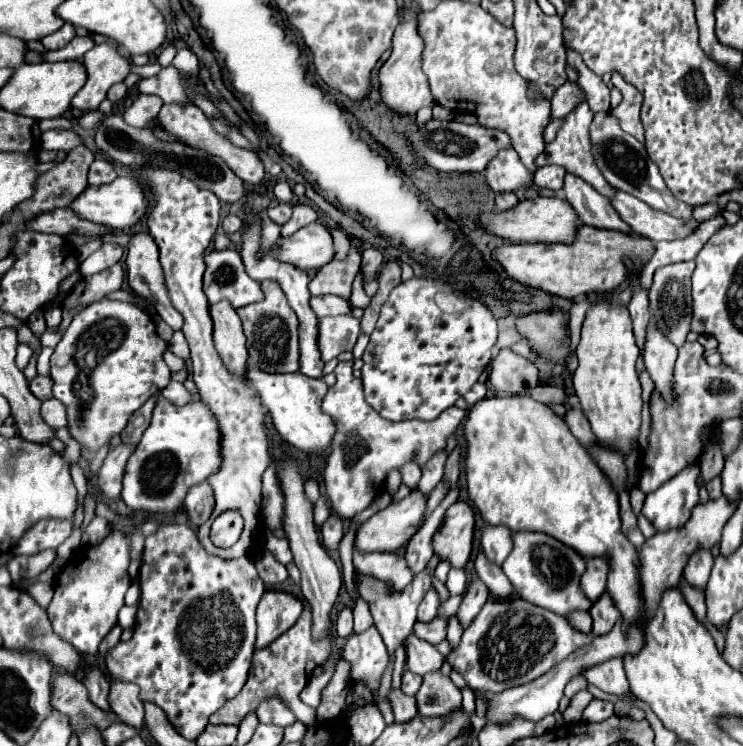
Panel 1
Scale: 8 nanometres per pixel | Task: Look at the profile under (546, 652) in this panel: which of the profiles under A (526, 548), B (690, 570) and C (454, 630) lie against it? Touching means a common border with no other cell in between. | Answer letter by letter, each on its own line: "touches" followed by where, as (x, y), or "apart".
A: touches (540, 606)
B: apart
C: touches (458, 642)

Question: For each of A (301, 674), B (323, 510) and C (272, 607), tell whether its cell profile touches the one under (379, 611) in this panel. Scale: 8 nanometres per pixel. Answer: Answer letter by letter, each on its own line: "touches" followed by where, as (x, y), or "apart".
A: apart
B: apart
C: apart

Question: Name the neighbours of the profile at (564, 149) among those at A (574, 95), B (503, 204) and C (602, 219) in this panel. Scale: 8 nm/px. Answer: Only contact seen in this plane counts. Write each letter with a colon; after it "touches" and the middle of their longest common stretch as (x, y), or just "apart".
A: touches (574, 107)
B: apart
C: touches (601, 193)

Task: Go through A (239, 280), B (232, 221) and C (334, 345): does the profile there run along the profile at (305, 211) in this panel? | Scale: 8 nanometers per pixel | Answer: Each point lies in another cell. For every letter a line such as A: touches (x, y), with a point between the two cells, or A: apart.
A: apart
B: apart
C: apart

